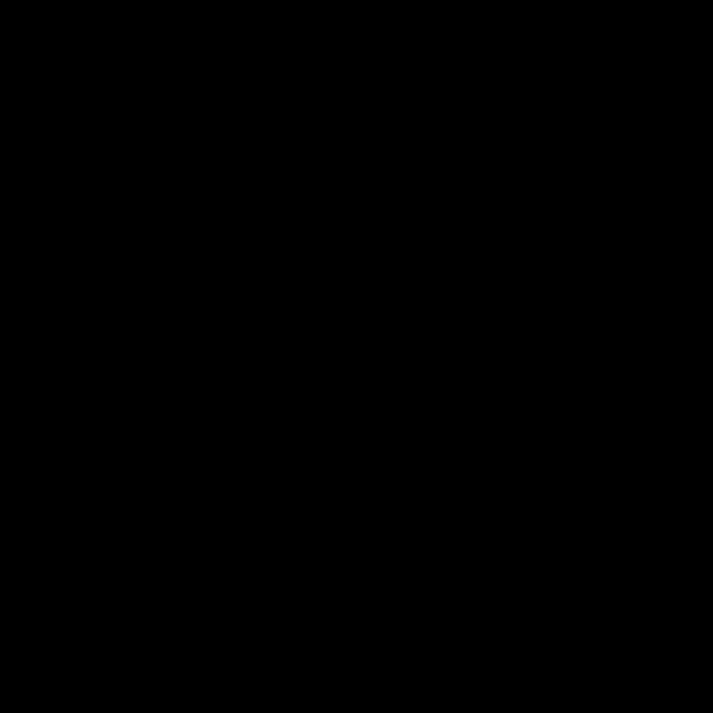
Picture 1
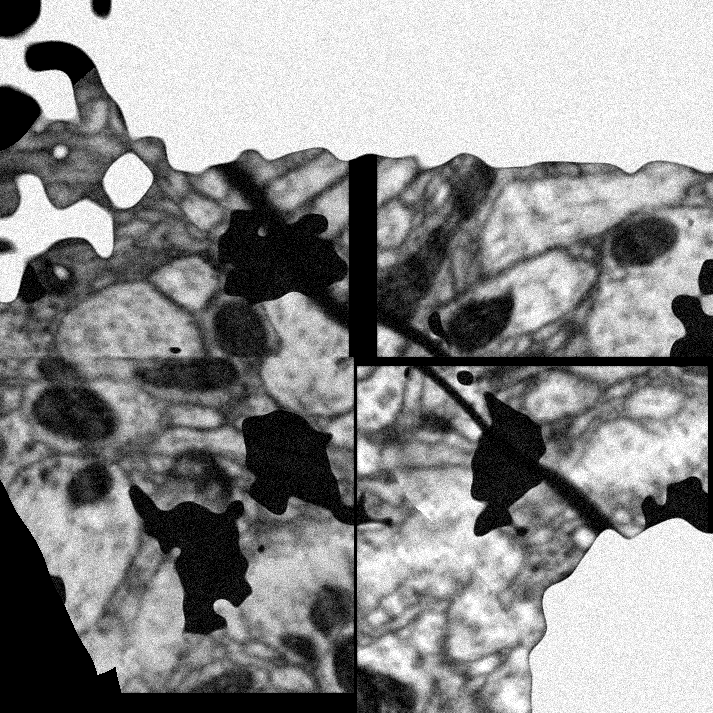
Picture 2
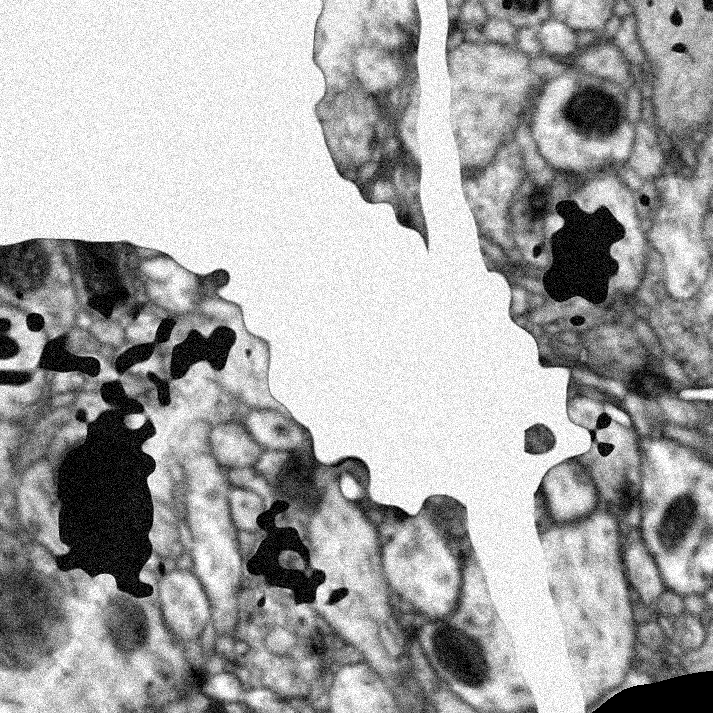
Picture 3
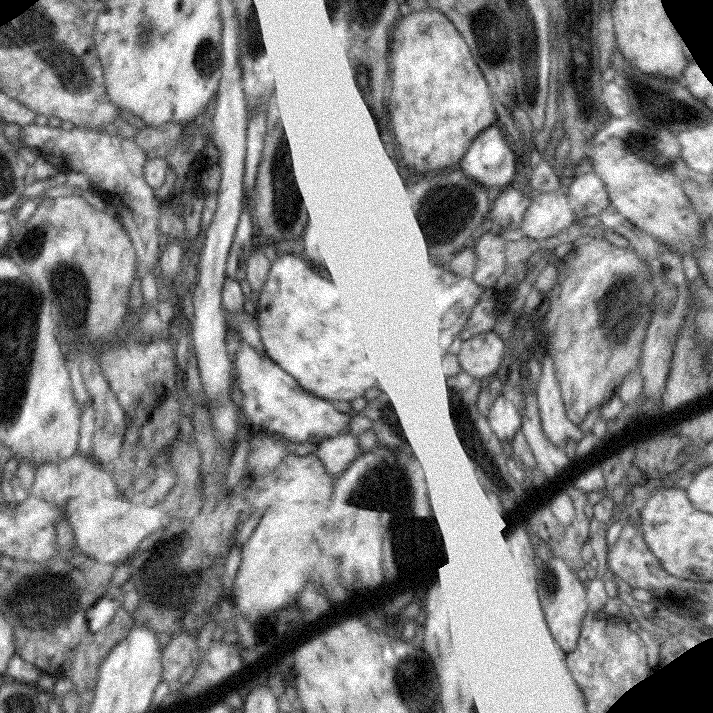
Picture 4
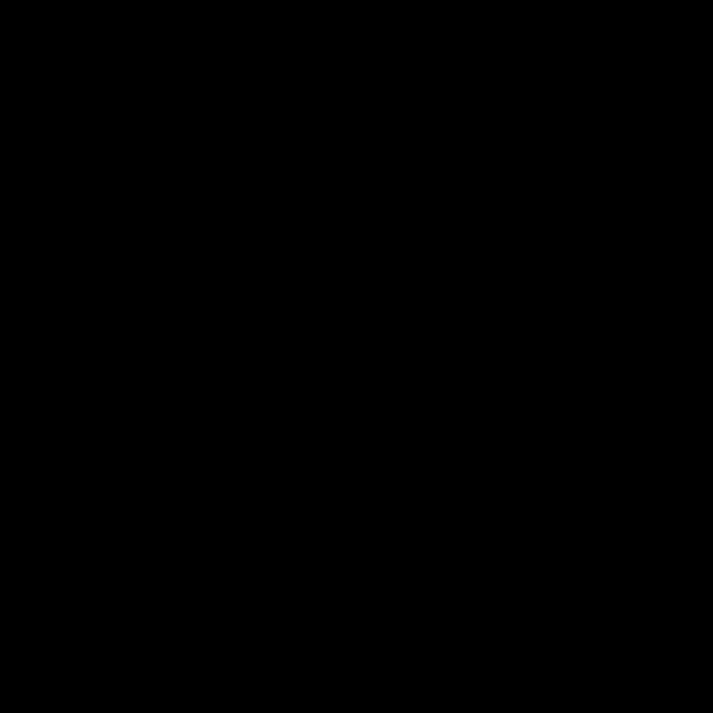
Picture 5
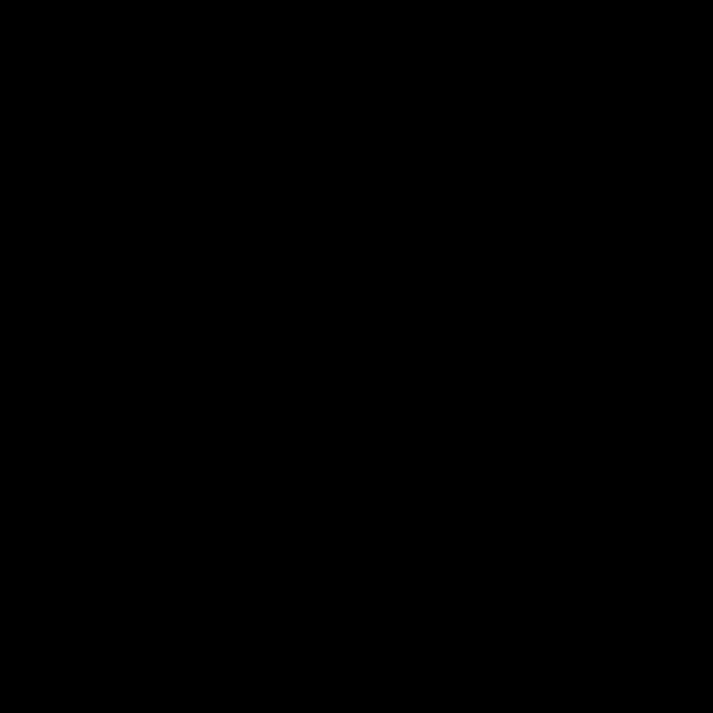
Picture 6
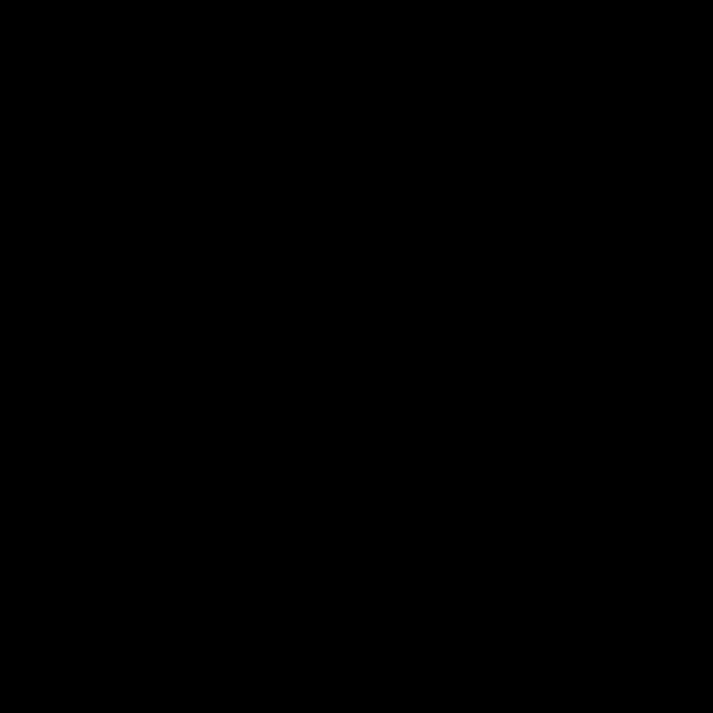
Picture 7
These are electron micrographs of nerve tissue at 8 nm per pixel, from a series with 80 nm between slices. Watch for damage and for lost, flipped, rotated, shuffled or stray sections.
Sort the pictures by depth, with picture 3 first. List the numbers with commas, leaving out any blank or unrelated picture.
3, 2, 4

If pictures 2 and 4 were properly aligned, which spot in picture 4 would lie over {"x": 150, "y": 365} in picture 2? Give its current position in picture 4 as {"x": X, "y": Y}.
{"x": 376, "y": 91}

